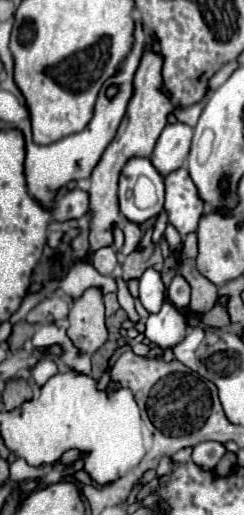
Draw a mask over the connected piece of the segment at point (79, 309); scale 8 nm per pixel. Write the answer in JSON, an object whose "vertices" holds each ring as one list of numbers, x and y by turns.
{"vertices":[[88,288,72,306,68,314,68,336,72,342,92,354,96,352,106,340,106,314,104,314,104,294,100,288]]}

